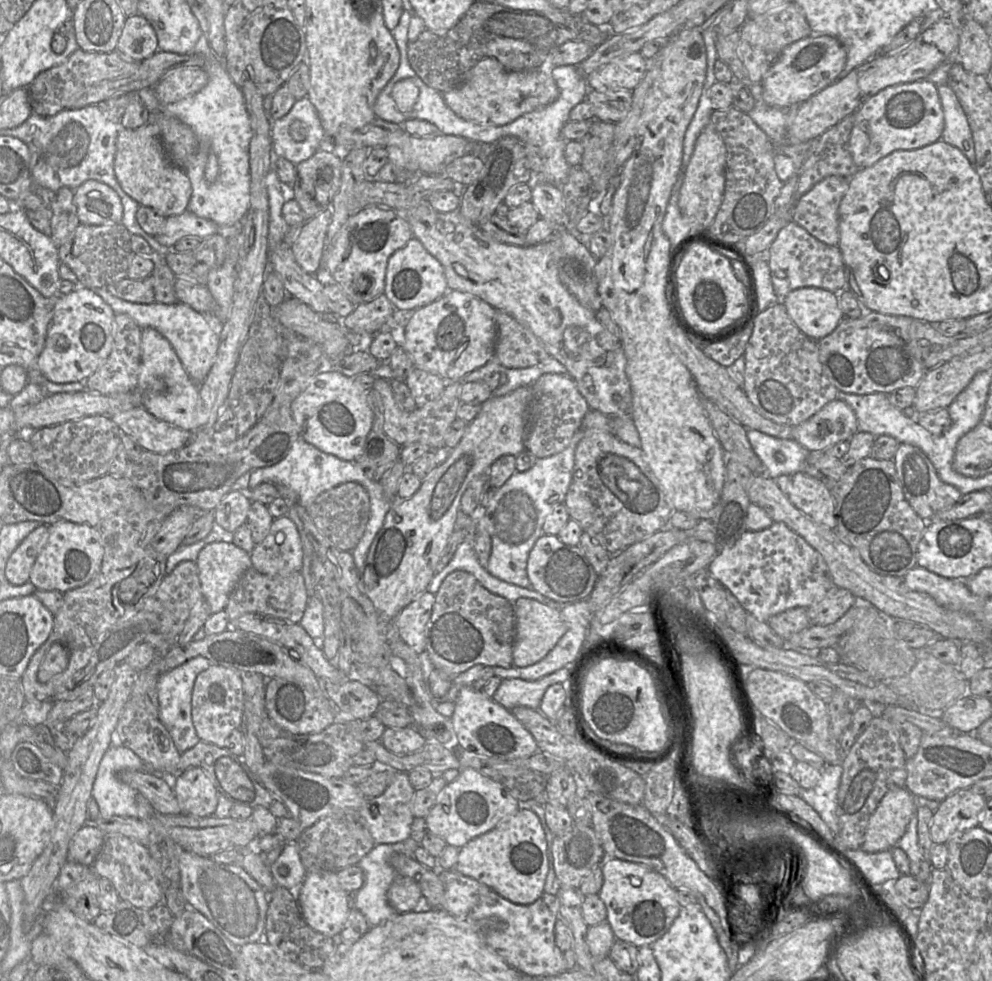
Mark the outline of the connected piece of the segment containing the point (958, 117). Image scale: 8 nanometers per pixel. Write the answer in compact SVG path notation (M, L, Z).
M947 85L937 86L943 114L941 140L957 147L975 168L975 149L966 114L954 91Z

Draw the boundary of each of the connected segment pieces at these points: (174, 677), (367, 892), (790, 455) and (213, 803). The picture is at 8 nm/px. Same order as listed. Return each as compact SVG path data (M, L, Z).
M202 656L194 657L182 665L161 674L157 681L159 701L159 720L169 731L173 742L180 753L194 747L199 741L191 716L191 702L194 682L202 671L211 665L210 661Z
M410 837L394 844L376 844L357 863L363 871L364 883L362 887L354 893L352 906L364 915L370 927L377 926L389 919L394 913L398 913L387 899L387 891L393 880L398 876L398 873L389 864L389 858L394 853L401 853L414 858L414 851L418 846L419 843Z
M746 429L746 436L762 462L762 476L774 480L780 475L792 476L803 472L818 479L825 477L808 463L810 451L795 440L775 438L751 429Z
M188 768L182 773L177 773L171 781L181 814L214 816L218 804L218 791L203 769Z

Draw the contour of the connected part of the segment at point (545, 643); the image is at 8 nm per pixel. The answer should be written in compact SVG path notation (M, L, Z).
M519 598L514 603L516 616L513 665L527 667L541 661L567 631L561 610L551 608L534 599Z

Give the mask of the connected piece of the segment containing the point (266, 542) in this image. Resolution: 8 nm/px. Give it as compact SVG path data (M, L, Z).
M287 516L274 518L262 542L250 553L252 567L269 576L287 576L301 571L303 548L295 523Z

